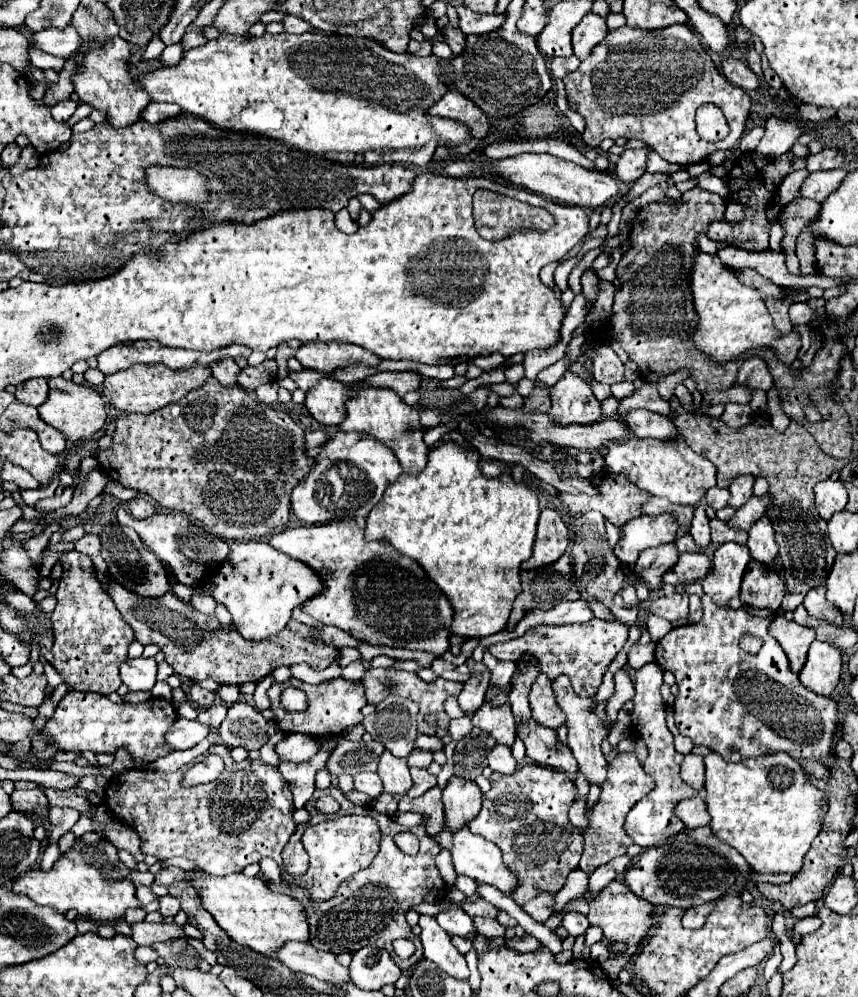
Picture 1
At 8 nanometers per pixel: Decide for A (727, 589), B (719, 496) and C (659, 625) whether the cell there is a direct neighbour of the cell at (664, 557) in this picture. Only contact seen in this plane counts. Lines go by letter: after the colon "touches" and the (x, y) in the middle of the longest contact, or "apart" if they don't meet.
A: apart
B: apart
C: apart

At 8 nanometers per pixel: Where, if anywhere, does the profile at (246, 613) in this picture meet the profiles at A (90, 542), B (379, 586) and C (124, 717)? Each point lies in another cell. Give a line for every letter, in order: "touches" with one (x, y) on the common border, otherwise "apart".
A: apart
B: touches (306, 565)
C: apart

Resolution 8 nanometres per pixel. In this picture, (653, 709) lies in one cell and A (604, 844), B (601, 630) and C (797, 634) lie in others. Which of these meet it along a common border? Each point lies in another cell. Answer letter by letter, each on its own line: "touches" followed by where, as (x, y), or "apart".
A: touches (638, 801)
B: apart
C: apart

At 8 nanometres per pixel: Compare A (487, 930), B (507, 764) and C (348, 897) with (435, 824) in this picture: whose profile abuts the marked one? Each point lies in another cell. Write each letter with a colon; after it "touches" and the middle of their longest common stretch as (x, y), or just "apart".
A: apart
B: apart
C: touches (427, 832)

